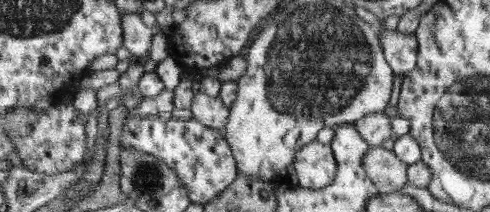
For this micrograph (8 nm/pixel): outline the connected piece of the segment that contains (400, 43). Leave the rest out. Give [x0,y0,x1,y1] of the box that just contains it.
[378,30,419,79]

